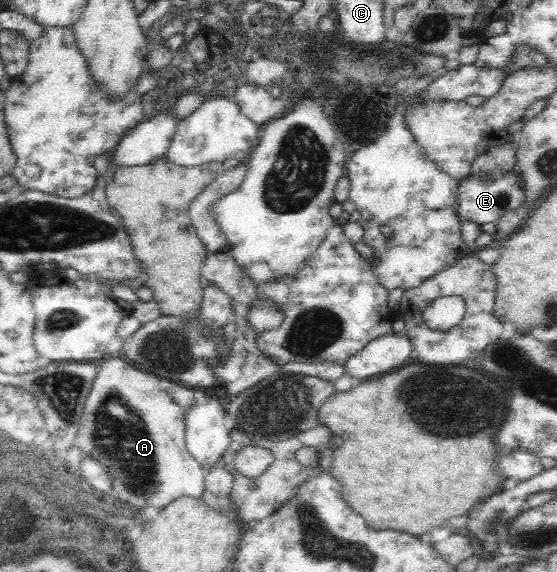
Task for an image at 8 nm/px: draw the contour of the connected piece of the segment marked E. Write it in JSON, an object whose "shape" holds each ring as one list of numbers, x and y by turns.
{"shape":[[512,169,510,173,498,175,495,179,487,181,480,181,474,175,462,179,459,181,457,196,459,196,457,211,461,220,471,220,483,225,490,222,496,223,507,212,516,210,524,200,524,187,522,187,520,175]]}

